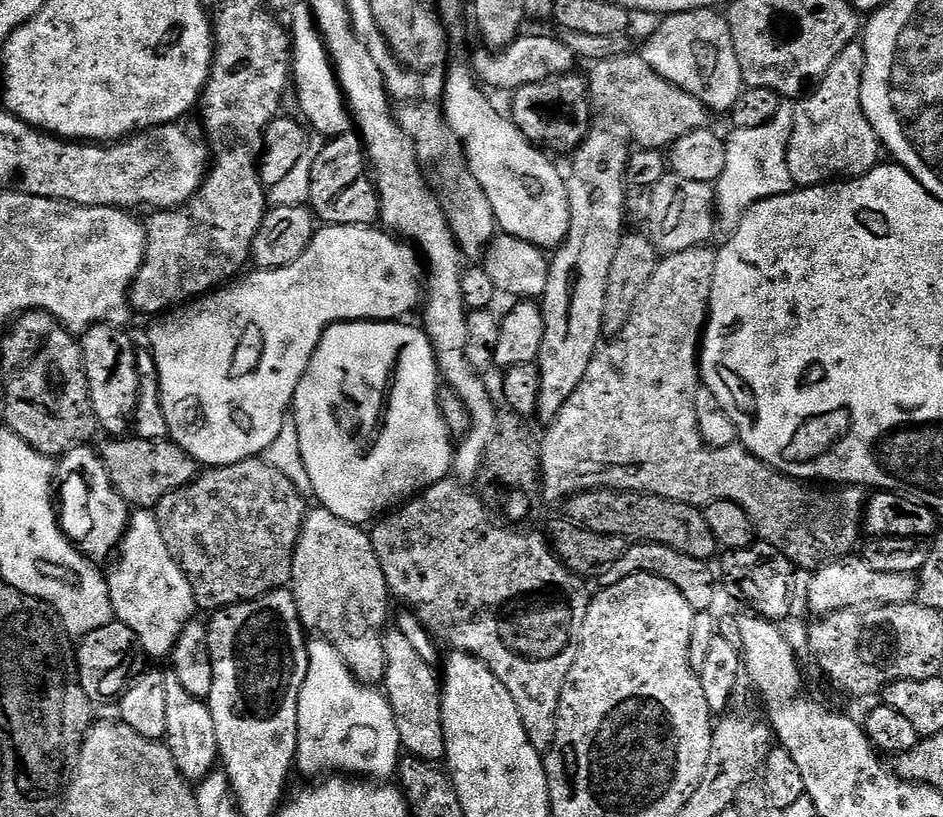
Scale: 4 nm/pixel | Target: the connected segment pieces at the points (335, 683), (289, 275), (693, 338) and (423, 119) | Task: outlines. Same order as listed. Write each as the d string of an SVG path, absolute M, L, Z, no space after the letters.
M326 638L308 640L308 669L302 694L298 698L298 746L295 767L308 776L324 774L351 774L356 778L371 778L384 782L388 775L400 767L402 749L394 710L388 705L387 695L375 687L362 684L353 676L338 650Z
M329 224L321 227L312 239L311 246L302 254L302 258L298 258L290 266L252 270L252 273L249 271L243 278L237 279L207 296L172 308L171 311L161 315L155 321L157 324L148 332L148 344L152 347L150 356L156 362L156 373L160 379L160 397L162 398L162 410L166 414L166 422L168 423L168 435L178 447L188 452L197 465L221 468L227 464L250 460L267 453L270 442L274 442L274 438L278 438L278 430L282 430L284 421L289 419L292 399L298 390L298 382L302 382L312 361L312 356L316 352L318 342L330 325L349 322L400 322L407 317L404 316L407 312L412 312L415 308L417 311L421 307L422 260L417 249L401 242L391 231L379 232L378 229L379 227L376 226L362 224L358 226Z
M704 250L679 252L677 256L664 256L659 261L647 289L638 294L638 302L634 302L628 325L593 356L590 366L586 366L586 374L582 374L582 382L578 382L574 394L570 394L555 420L547 425L548 433L543 433L540 441L543 499L564 502L580 492L615 488L622 492L639 492L693 504L701 510L709 504L725 500L742 506L752 519L757 537L763 543L782 550L782 554L786 554L801 569L816 570L839 562L851 553L848 551L856 543L861 543L865 489L840 486L828 490L832 492L819 492L816 489L819 487L777 472L747 450L736 452L710 448L704 443L698 422L696 391L702 388L700 350L704 325L708 322L716 262L717 257L707 256Z
M420 102L418 104L408 104L397 113L397 120L400 128L411 138L416 147L417 156L423 165L443 164L443 176L456 183L453 184L451 202L448 202L449 224L455 234L456 242L460 247L461 257L470 266L478 266L483 263L486 255L486 247L495 239L498 232L496 216L493 214L493 207L490 206L489 199L480 188L480 184L462 170L466 164L466 158L460 140L454 134L448 120L444 117L443 107L430 102Z

